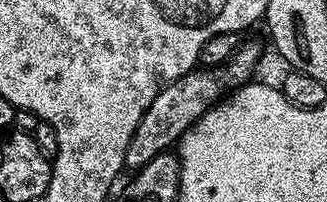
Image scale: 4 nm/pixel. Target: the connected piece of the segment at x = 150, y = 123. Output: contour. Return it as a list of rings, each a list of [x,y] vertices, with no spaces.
[[[243,39],[238,49],[222,64],[215,68],[195,67],[194,71],[186,72],[178,80],[173,80],[156,94],[152,106],[144,110],[144,118],[140,118],[140,126],[136,126],[136,134],[132,134],[132,142],[128,142],[125,167],[130,170],[142,168],[156,154],[171,151],[182,138],[182,133],[198,121],[209,108],[213,108],[227,94],[251,83],[254,71],[262,60],[262,44],[258,40]]]

